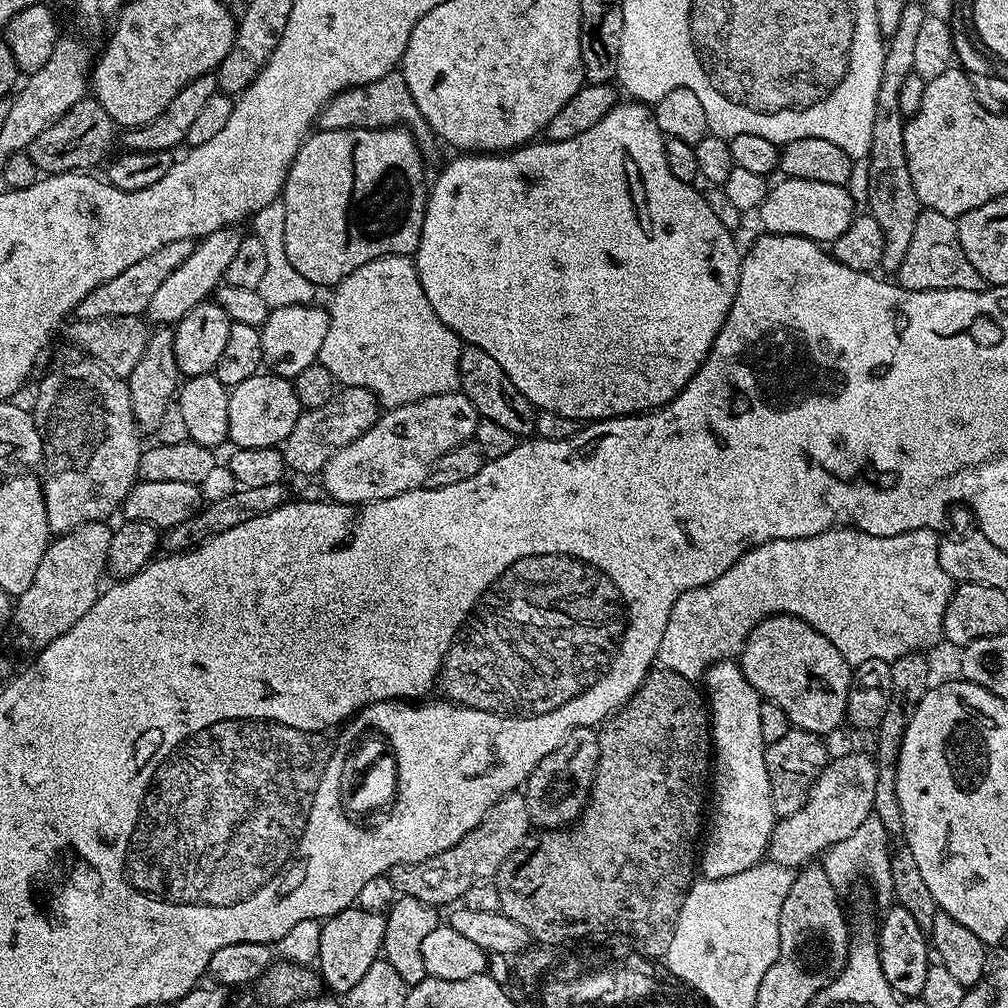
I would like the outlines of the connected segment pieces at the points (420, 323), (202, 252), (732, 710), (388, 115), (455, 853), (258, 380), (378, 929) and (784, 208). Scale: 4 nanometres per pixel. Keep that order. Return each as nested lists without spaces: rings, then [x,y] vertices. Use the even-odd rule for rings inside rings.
[[[379,256],[374,258],[370,262],[366,262],[366,266],[358,266],[358,270],[354,270],[345,280],[335,285],[333,292],[336,293],[332,296],[332,308],[329,307],[327,309],[328,329],[326,330],[326,342],[322,342],[318,363],[326,366],[326,370],[330,370],[330,374],[335,378],[337,385],[370,390],[385,409],[400,408],[404,404],[413,404],[427,396],[441,396],[447,392],[455,392],[459,389],[462,341],[455,332],[450,331],[443,324],[438,318],[438,314],[434,314],[434,310],[422,290],[420,275],[416,269],[415,259],[412,256]]]
[[[236,226],[214,230],[193,247],[190,258],[186,258],[186,262],[182,262],[182,266],[178,266],[178,270],[174,270],[174,274],[170,274],[170,278],[166,278],[162,286],[158,286],[154,298],[150,298],[146,316],[149,321],[153,320],[153,325],[176,325],[190,309],[205,303],[215,293],[223,281],[226,266],[230,266],[230,261],[240,245],[240,230]]]
[[[732,658],[717,660],[708,669],[707,680],[706,703],[710,709],[714,749],[714,771],[710,776],[712,825],[709,828],[707,825],[706,835],[703,837],[702,847],[698,852],[698,868],[707,879],[717,880],[726,878],[730,874],[742,874],[744,870],[750,870],[755,864],[765,859],[768,840],[772,837],[772,830],[778,823],[778,814],[772,805],[772,787],[764,761],[766,745],[758,723],[758,710],[762,703],[760,693],[754,690],[754,686],[750,686],[750,682],[740,670],[739,663]]]
[[[400,70],[387,72],[369,84],[362,84],[357,88],[348,88],[338,93],[330,103],[320,112],[318,124],[325,132],[330,130],[346,130],[347,128],[407,128],[416,140],[421,153],[428,154],[438,145],[437,137],[432,127],[422,118],[410,88],[404,81],[404,73]]]
[[[519,791],[510,792],[482,818],[474,830],[470,830],[450,850],[442,850],[442,854],[434,854],[417,864],[399,864],[393,868],[390,877],[397,893],[413,900],[421,900],[433,906],[448,904],[451,900],[459,901],[474,886],[483,880],[492,880],[496,871],[522,846],[522,842],[530,834],[532,819],[526,810],[526,802]]]
[[[257,374],[235,385],[228,393],[228,440],[236,448],[274,448],[294,430],[302,411],[296,385],[275,374]]]
[[[359,906],[344,908],[338,914],[327,917],[320,929],[320,945],[316,960],[318,975],[325,985],[328,984],[339,994],[346,994],[362,979],[362,974],[370,970],[375,960],[381,959],[384,947],[386,916],[381,912],[368,912]]]
[[[788,177],[782,178],[778,180],[778,184],[774,184],[770,189],[760,204],[758,209],[758,215],[760,215],[760,220],[765,228],[763,228],[767,233],[771,235],[780,235],[780,234],[790,234],[791,236],[802,236],[808,237],[811,240],[815,240],[817,243],[820,244],[831,244],[833,241],[838,239],[842,233],[845,232],[847,226],[852,221],[853,217],[856,215],[856,209],[854,209],[854,200],[851,194],[848,192],[848,188],[845,185],[834,184],[834,183],[824,183],[824,182],[809,182],[805,179],[790,179]]]

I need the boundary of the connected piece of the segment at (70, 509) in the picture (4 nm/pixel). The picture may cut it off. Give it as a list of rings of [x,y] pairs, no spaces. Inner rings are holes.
[[[87,358],[72,360],[44,376],[34,415],[42,438],[44,458],[42,487],[49,533],[72,532],[78,526],[95,520],[107,521],[112,511],[124,503],[126,494],[137,483],[140,471],[141,433],[132,414],[127,379],[113,376],[107,368]]]

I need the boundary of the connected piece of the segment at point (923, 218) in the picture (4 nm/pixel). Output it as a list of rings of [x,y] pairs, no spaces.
[[[924,208],[918,214],[916,225],[914,226],[914,238],[910,238],[910,250],[906,250],[906,258],[902,258],[902,266],[898,273],[898,283],[900,287],[911,292],[929,292],[930,290],[974,290],[981,292],[986,285],[984,279],[970,266],[970,258],[960,245],[956,220],[946,214],[938,214],[938,210]]]

